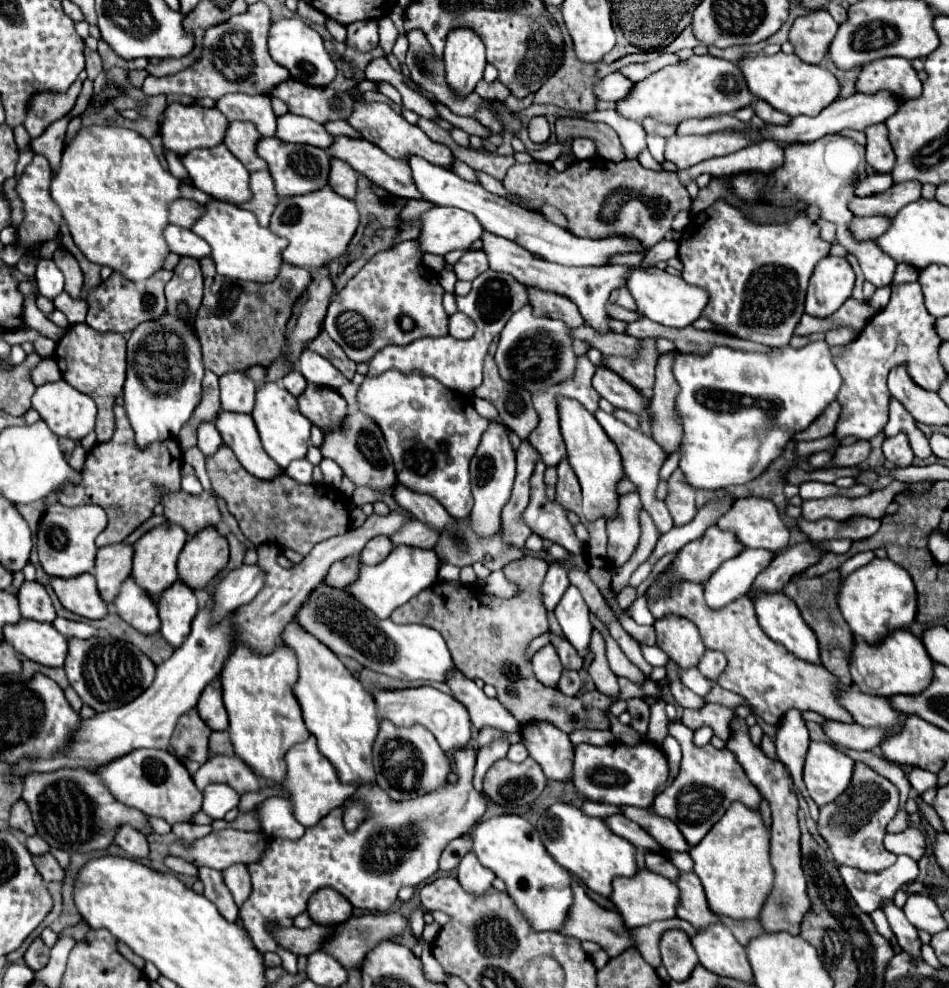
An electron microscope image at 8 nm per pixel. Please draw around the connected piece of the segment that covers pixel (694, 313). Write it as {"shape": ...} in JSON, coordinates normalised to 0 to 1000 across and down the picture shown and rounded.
{"shape":[[[692,270],[690,272],[669,272],[667,276],[663,276],[661,293],[665,295],[665,299],[669,299],[673,319],[680,319],[686,325],[692,325],[697,329],[711,331],[711,333],[720,333],[732,327],[741,319],[743,309],[747,307],[747,297],[743,293],[724,288],[718,280],[705,278],[703,274],[697,274]]]}

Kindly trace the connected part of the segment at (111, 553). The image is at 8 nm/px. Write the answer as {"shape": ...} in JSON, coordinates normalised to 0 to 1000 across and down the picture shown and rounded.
{"shape":[[[121,550],[106,554],[100,568],[100,588],[104,602],[111,610],[119,610],[125,600],[125,592],[138,582],[140,554],[134,550]]]}

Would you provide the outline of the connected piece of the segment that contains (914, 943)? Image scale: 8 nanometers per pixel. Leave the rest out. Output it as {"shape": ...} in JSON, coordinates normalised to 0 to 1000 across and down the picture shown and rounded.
{"shape":[[[943,914],[933,916],[930,922],[935,924],[935,930],[939,934],[939,940],[945,948],[945,954],[949,956],[949,961],[954,965],[958,965],[964,971],[970,971],[970,952],[968,952],[968,944],[966,940],[956,932],[954,924],[949,920],[943,918]]]}

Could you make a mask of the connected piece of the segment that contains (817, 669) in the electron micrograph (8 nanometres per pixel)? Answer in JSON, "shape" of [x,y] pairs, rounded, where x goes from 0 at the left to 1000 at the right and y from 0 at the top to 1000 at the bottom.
{"shape":[[[711,588],[705,602],[682,604],[682,616],[690,627],[701,622],[713,622],[730,629],[739,641],[739,647],[745,657],[756,657],[766,663],[766,675],[758,683],[756,691],[781,703],[789,716],[810,734],[819,734],[823,726],[831,718],[842,720],[859,720],[869,728],[880,728],[888,732],[897,732],[897,724],[882,712],[880,701],[886,697],[884,689],[867,677],[867,673],[859,673],[846,669],[825,657],[825,653],[812,649],[798,631],[798,622],[793,618],[793,608],[789,602],[781,602],[760,616],[749,616],[741,606],[741,590],[728,588]]]}

